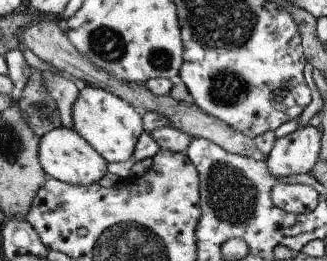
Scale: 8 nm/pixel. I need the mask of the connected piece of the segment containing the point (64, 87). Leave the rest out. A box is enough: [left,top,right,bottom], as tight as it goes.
[42,71,81,129]

